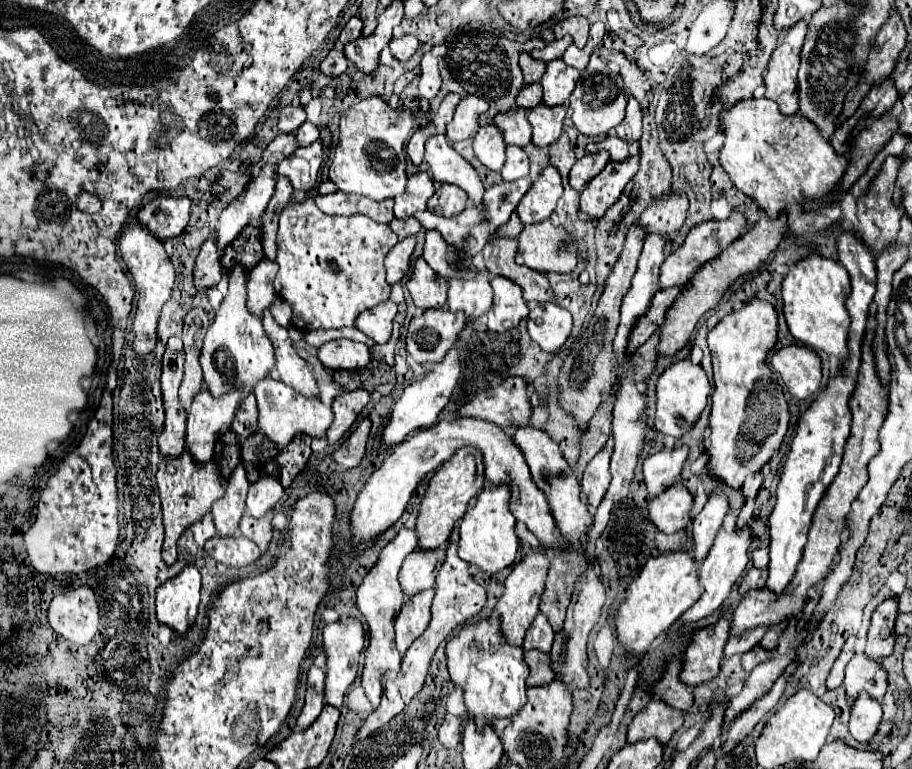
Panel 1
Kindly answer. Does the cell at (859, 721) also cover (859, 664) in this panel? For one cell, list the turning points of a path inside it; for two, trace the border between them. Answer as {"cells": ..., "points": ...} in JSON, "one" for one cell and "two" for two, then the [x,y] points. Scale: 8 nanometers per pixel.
{"cells":"two","points":[[850,707],[855,703],[857,696],[861,695],[861,692],[865,692],[865,694],[872,696],[872,699],[876,699],[876,701],[881,702]]}

